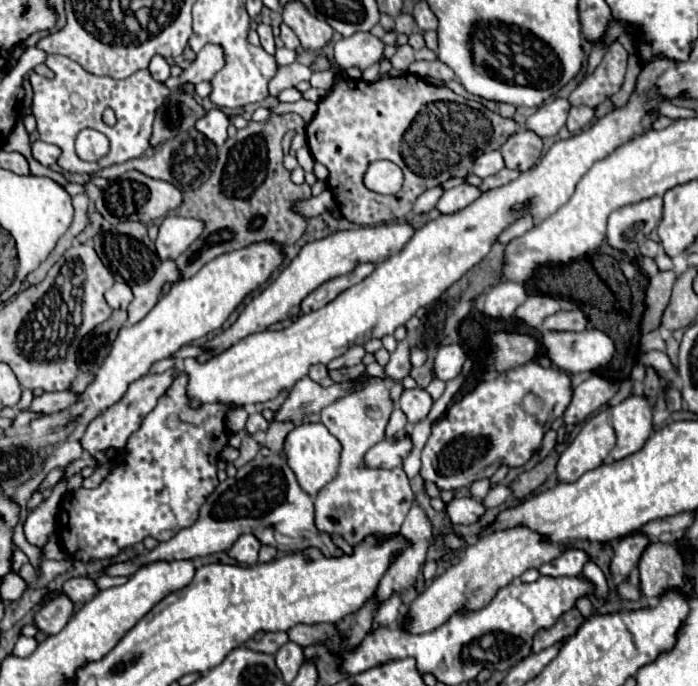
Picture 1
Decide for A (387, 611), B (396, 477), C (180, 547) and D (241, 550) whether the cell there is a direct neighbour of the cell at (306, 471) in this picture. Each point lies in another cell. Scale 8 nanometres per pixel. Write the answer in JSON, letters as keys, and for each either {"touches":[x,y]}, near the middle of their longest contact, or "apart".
{"A":"apart","B":{"touches":[340,455]},"C":{"touches":[296,476]},"D":"apart"}

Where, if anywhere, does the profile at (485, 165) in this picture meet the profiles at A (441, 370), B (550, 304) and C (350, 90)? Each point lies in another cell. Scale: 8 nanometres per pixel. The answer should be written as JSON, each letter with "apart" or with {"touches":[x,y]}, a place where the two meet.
{"A":"apart","B":"apart","C":{"touches":[479,155]}}

